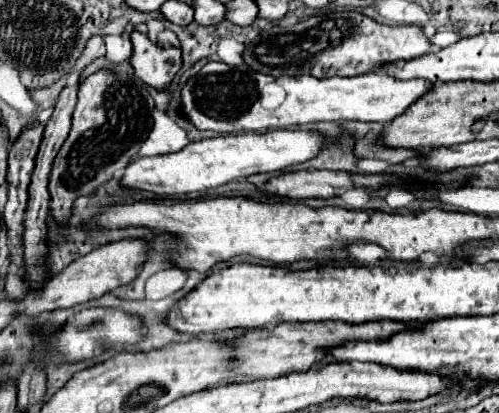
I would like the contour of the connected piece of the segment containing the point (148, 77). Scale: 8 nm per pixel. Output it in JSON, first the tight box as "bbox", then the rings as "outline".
{"bbox":[131,29,183,91],"outline":[[[137,29],[131,33],[131,41],[133,41],[131,65],[135,69],[135,75],[149,87],[163,91],[181,69],[183,63],[181,49],[175,47],[163,49]]]}

